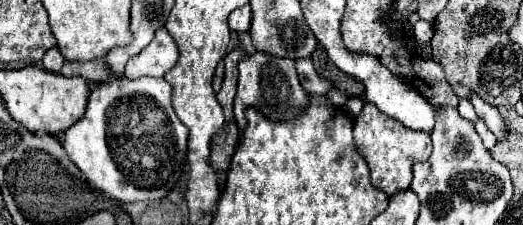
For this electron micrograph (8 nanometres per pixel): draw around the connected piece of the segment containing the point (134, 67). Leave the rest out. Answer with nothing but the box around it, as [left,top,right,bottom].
[124,28,178,80]

